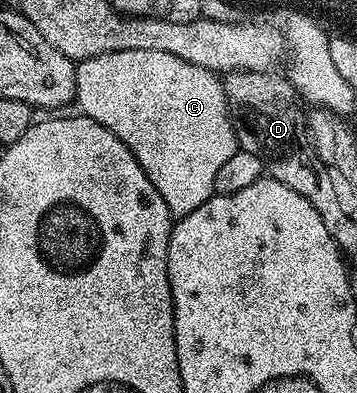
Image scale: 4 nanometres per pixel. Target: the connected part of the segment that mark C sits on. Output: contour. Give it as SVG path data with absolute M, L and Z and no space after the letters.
M115 50L79 59L76 62L74 102L80 105L79 113L83 117L102 124L102 128L114 132L114 136L130 148L132 157L142 164L142 172L146 172L150 184L158 188L158 196L166 200L166 208L176 220L194 212L194 208L213 197L220 169L238 154L223 81L213 71L198 68L198 64L190 64L178 56L170 56L170 52Z

